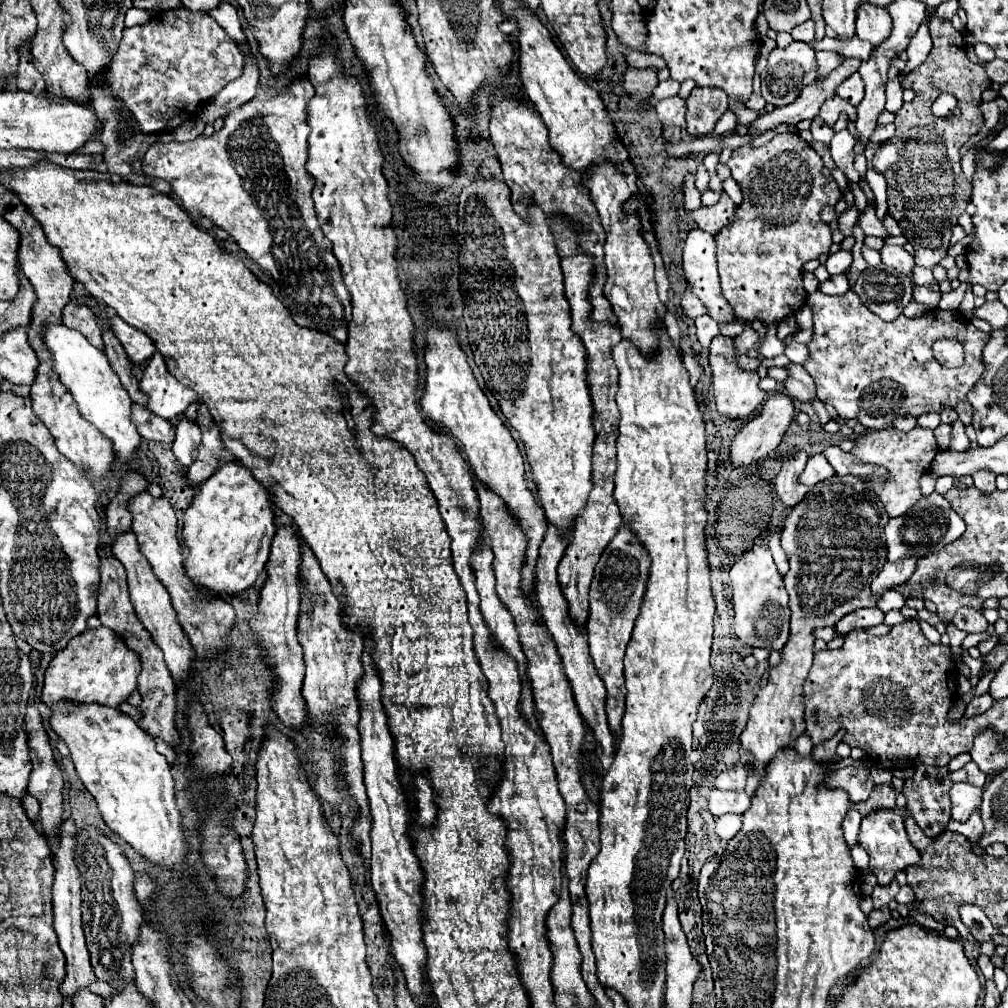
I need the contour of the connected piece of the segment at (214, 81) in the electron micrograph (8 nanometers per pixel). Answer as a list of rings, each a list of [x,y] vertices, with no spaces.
[[[191,9],[159,11],[161,17],[153,17],[145,25],[129,27],[123,31],[123,41],[107,65],[107,73],[99,73],[95,81],[109,79],[113,95],[133,113],[143,133],[161,133],[185,125],[201,111],[203,103],[215,97],[229,81],[235,81],[243,73],[243,57],[233,39],[205,13],[191,13]]]

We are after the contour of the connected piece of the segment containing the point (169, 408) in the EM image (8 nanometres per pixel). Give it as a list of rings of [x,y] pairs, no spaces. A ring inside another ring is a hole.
[[[159,351],[149,359],[139,387],[149,395],[147,409],[163,419],[183,415],[183,411],[197,401],[197,393],[187,389],[167,371],[167,363]]]

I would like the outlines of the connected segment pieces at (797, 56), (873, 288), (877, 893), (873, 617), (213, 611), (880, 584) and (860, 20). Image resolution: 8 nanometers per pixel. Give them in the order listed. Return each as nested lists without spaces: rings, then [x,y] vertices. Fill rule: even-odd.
[[[793,41],[785,49],[775,47],[763,73],[761,95],[775,107],[789,105],[805,85],[811,85],[815,81],[815,75],[817,61],[815,51],[809,43]]]
[[[887,265],[867,267],[855,283],[855,293],[861,297],[865,307],[881,317],[883,321],[897,319],[903,309],[911,303],[913,283]]]
[[[893,881],[889,887],[881,887],[881,885],[877,885],[875,891],[873,891],[873,895],[871,895],[875,909],[881,909],[881,907],[889,905],[889,903],[895,899],[897,893],[899,893],[899,883],[897,883],[897,881]]]
[[[867,607],[867,609],[857,609],[849,615],[845,615],[837,625],[837,633],[839,635],[847,635],[853,629],[865,629],[865,627],[873,627],[883,623],[883,611],[879,607]]]
[[[143,491],[129,501],[129,509],[133,515],[131,529],[137,535],[141,553],[147,557],[155,575],[169,591],[171,603],[179,617],[179,623],[183,625],[183,631],[189,637],[197,655],[209,657],[215,649],[225,649],[229,643],[223,637],[231,631],[235,611],[227,601],[217,599],[217,597],[207,597],[207,593],[203,593],[203,589],[199,589],[199,585],[195,585],[195,581],[191,581],[187,577],[181,545],[177,541],[177,517],[175,517],[175,511],[173,511],[171,503],[167,501],[167,497],[155,499],[149,491]]]
[[[905,557],[903,561],[897,561],[897,563],[885,563],[881,573],[871,583],[871,591],[875,595],[883,595],[885,591],[893,589],[895,585],[905,583],[913,575],[915,565],[917,565],[917,557]]]
[[[863,3],[859,13],[857,13],[857,37],[861,41],[869,41],[873,47],[877,47],[889,37],[889,33],[891,33],[891,17],[889,17],[889,13],[883,7]]]

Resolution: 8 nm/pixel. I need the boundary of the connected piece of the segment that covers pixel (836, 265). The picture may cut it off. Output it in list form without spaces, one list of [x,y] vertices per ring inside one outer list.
[[[841,249],[841,251],[837,251],[835,255],[831,255],[831,257],[827,259],[825,269],[829,271],[829,275],[839,275],[839,273],[845,273],[845,271],[849,269],[851,261],[853,261],[851,251],[843,251],[843,249]]]

